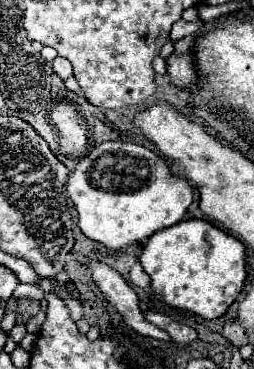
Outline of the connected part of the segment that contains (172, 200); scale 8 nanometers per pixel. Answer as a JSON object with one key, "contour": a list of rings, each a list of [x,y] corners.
{"contour":[[[104,142],[84,156],[66,182],[78,212],[78,228],[86,238],[110,250],[144,242],[154,232],[180,222],[192,204],[192,186],[174,174],[164,158],[140,144]]]}

